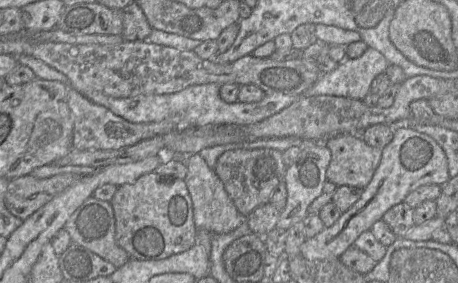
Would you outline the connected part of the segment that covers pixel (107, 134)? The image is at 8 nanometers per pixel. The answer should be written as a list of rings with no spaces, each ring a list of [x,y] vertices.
[[[70,87],[68,105],[73,115],[73,150],[117,150],[177,129],[172,122],[132,123],[96,104],[79,91]]]

